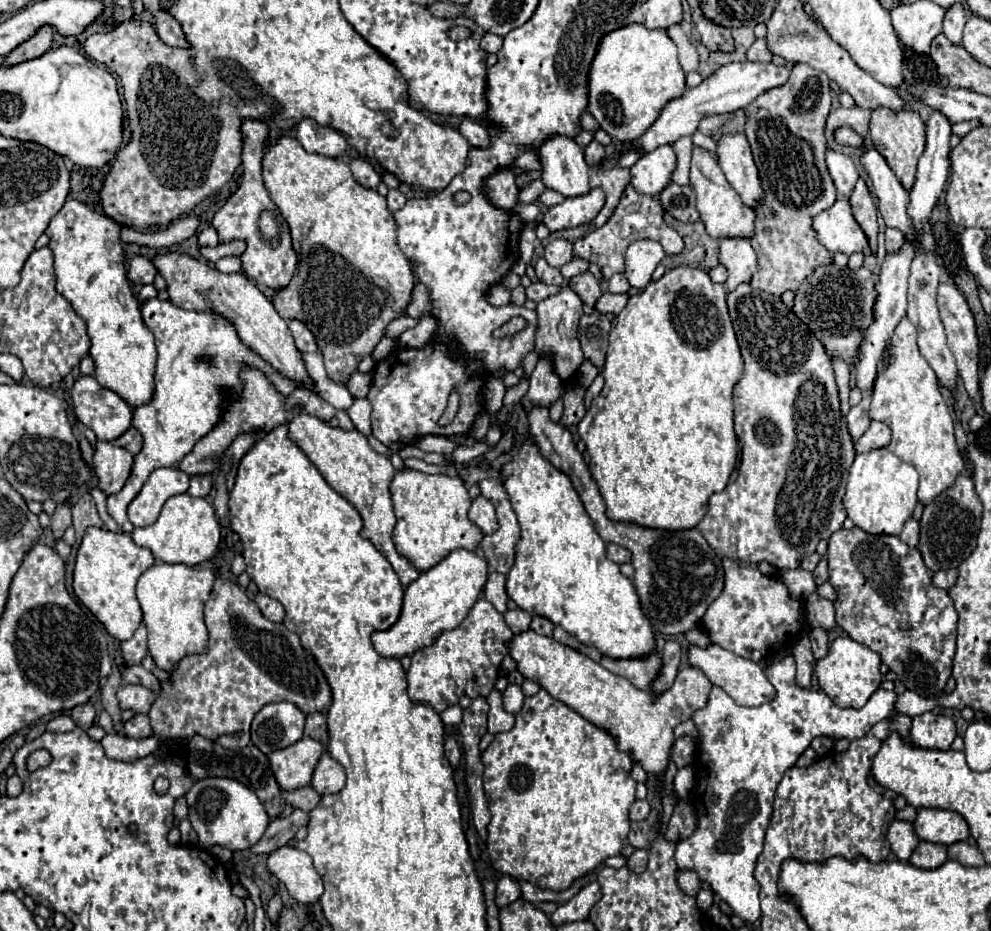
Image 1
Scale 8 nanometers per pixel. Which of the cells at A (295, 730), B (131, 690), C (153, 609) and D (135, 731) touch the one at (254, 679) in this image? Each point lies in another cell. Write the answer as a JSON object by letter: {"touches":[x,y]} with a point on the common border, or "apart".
{"A":{"touches":[276,701]},"B":{"touches":[152,704]},"C":{"touches":[206,629]},"D":{"touches":[149,724]}}

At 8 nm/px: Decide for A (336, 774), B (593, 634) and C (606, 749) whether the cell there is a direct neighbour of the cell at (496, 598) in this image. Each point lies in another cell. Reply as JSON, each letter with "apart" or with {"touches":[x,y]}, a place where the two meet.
{"A":"apart","B":{"touches":[506,588]},"C":"apart"}

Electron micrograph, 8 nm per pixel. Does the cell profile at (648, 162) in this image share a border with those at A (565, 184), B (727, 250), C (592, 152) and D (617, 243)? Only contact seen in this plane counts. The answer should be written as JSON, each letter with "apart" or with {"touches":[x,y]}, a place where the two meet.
{"A":"apart","B":"apart","C":"apart","D":{"touches":[640,192]}}

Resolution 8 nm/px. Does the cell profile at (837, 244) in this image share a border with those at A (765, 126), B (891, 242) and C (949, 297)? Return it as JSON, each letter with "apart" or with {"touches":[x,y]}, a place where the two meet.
{"A":{"touches":[815,231]},"B":"apart","C":"apart"}

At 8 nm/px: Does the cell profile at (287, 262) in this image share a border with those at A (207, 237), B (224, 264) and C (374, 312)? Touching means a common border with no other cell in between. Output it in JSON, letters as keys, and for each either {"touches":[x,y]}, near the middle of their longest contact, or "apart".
{"A":{"touches":[216,231]},"B":{"touches":[240,263]},"C":{"touches":[282,217]}}

